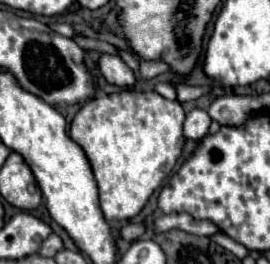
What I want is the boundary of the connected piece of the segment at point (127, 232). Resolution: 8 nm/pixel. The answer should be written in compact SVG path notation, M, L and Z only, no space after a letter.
M127 224L127 226L123 226L123 228L119 230L119 238L133 242L133 240L137 240L143 232L145 232L145 226L143 226L143 224Z

